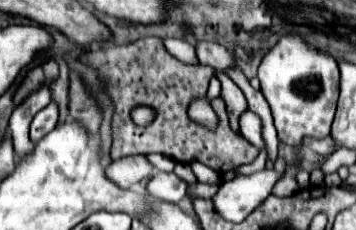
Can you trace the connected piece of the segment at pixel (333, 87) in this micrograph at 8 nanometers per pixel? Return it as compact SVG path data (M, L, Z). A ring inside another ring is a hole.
M290 34L280 38L280 42L264 56L258 68L258 78L262 94L270 104L280 142L300 146L306 136L326 138L330 134L340 84L338 64L330 54L314 50L314 46L306 44L300 36Z

